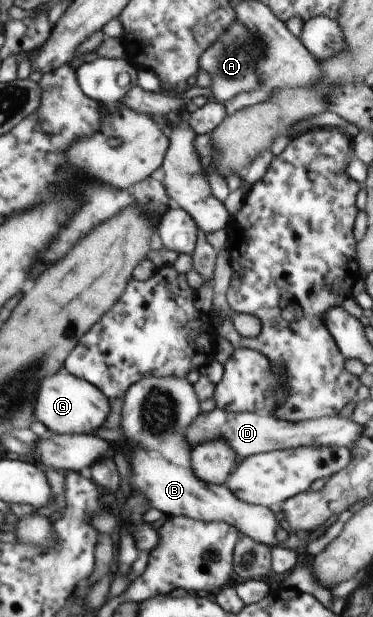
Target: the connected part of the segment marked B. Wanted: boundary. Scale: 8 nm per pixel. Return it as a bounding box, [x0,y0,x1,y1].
[119,376,277,548]

